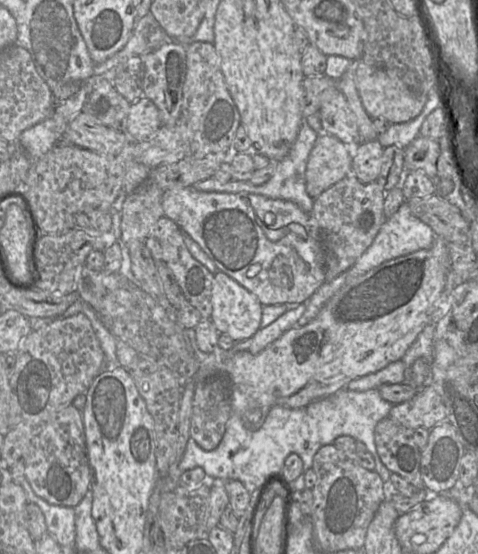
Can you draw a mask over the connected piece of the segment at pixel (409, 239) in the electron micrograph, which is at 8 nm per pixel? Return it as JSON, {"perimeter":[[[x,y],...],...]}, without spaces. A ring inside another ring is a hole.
{"perimeter":[[[406,201],[390,218],[386,219],[372,244],[360,256],[356,263],[346,272],[346,279],[365,274],[384,262],[405,256],[422,249],[429,249],[435,241],[432,228],[415,217]]]}

